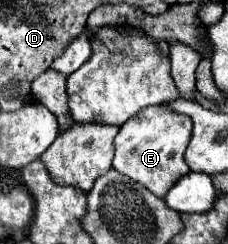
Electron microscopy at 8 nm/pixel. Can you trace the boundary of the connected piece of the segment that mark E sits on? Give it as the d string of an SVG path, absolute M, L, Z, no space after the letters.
M150 106L140 110L134 118L120 126L114 138L114 162L112 168L120 174L132 178L146 186L152 194L164 196L172 184L188 174L188 164L184 162L184 152L192 138L192 120L182 114L174 114L164 106Z

